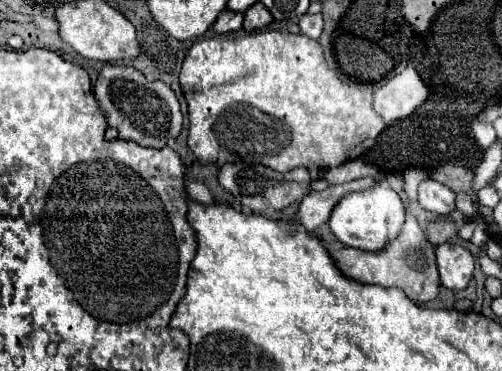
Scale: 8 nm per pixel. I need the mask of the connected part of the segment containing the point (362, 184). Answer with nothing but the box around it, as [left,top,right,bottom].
[299,178,377,232]

